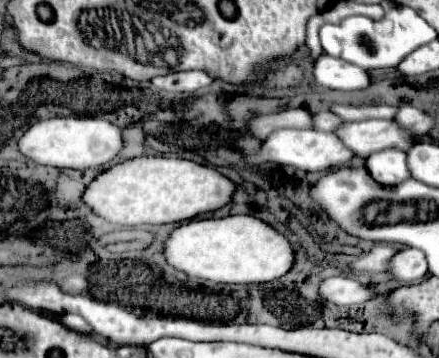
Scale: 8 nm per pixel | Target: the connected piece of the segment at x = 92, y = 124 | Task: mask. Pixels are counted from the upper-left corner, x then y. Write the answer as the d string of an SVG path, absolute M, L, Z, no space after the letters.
M60 116L34 122L18 140L18 152L36 164L56 168L96 168L110 162L122 146L120 128L96 116Z

